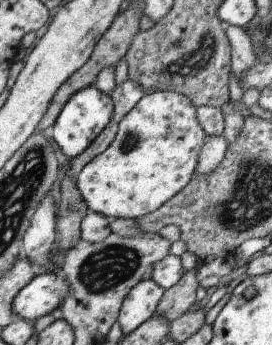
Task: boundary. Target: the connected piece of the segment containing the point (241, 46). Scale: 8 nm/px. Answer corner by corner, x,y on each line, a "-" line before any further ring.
224,25
224,34
230,48
230,72
241,84
241,75
255,62
249,36
238,25

